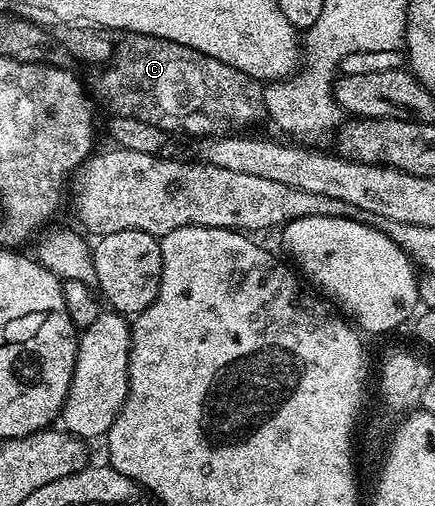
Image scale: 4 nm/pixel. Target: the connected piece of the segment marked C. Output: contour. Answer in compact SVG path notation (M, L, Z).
M82 27L74 32L78 31L79 33L72 34L70 38L65 38L64 44L74 56L75 62L79 66L82 64L80 73L86 89L98 101L102 100L110 108L111 114L138 119L142 123L162 129L169 135L191 133L191 138L194 139L246 131L249 130L246 129L249 125L254 125L266 117L263 86L244 71L236 71L236 67L220 63L220 59L212 59L192 47L184 47L168 39L123 29Z

